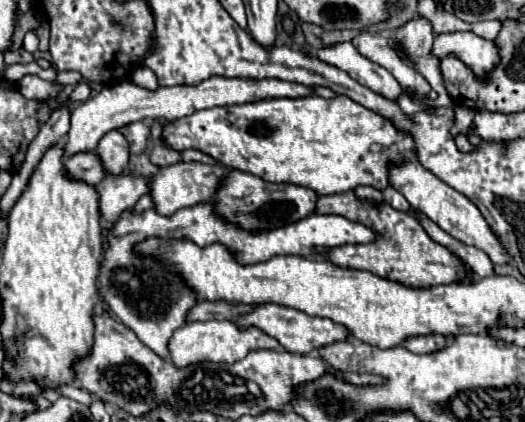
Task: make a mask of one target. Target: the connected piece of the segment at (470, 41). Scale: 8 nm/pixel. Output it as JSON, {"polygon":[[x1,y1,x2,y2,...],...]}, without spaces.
{"polygon":[[453,31,435,35,431,55,437,57,439,61,445,59,447,55,455,55,479,79,485,79,501,61,499,47,495,45,495,41,483,39,471,31]]}

